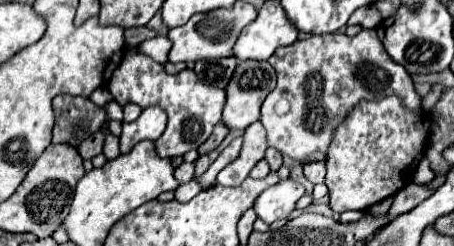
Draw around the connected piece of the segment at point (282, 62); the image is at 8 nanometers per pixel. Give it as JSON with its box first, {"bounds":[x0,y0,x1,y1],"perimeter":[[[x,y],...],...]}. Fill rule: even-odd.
{"bounds":[260,28,422,162],"perimeter":[[[366,28],[352,38],[334,32],[296,40],[290,46],[280,46],[268,62],[278,74],[278,86],[262,104],[260,122],[266,128],[268,144],[298,162],[314,152],[326,156],[336,126],[360,100],[380,100],[392,94],[410,110],[422,110],[422,98],[416,94],[412,78],[400,64],[390,60],[376,28]]]}

